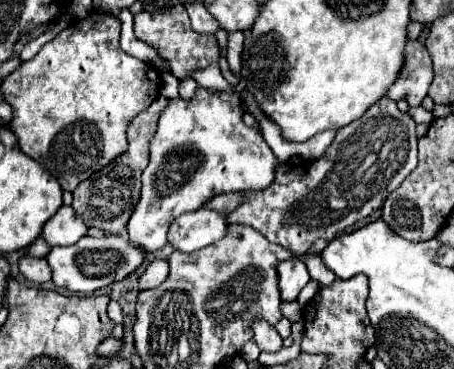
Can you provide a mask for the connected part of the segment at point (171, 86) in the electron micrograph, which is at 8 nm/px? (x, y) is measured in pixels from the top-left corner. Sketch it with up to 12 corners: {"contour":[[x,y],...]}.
{"contour":[[165,74],[163,92],[165,98],[179,96],[179,80],[173,74]]}

